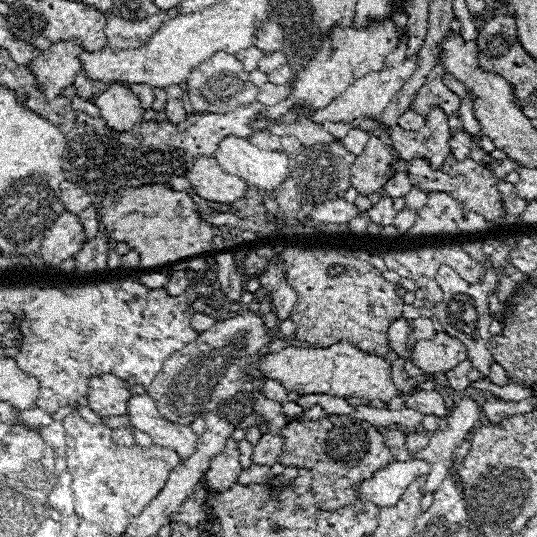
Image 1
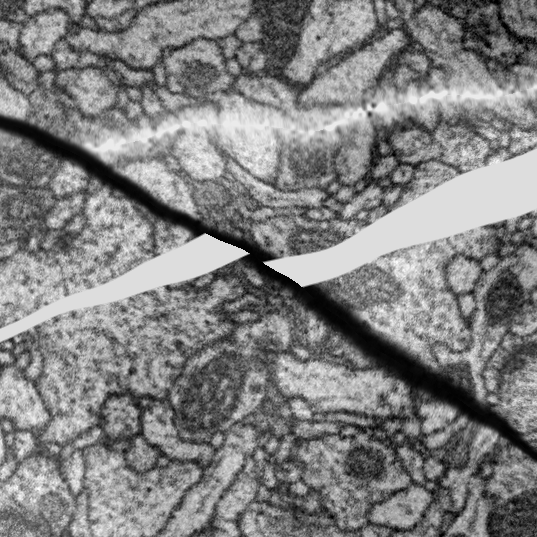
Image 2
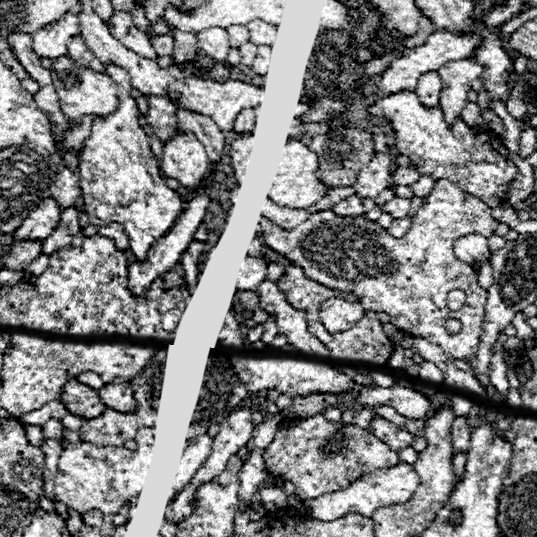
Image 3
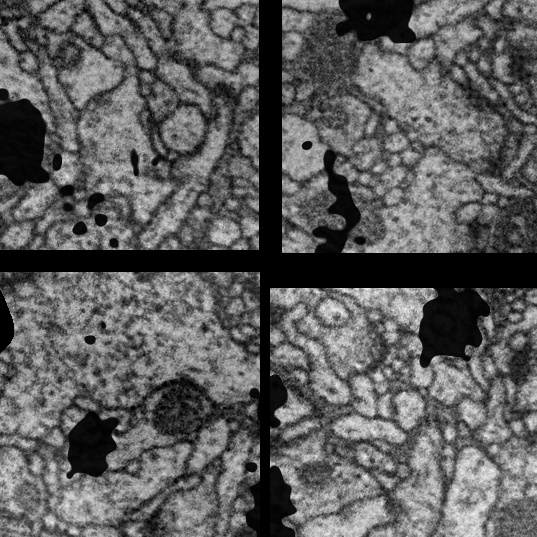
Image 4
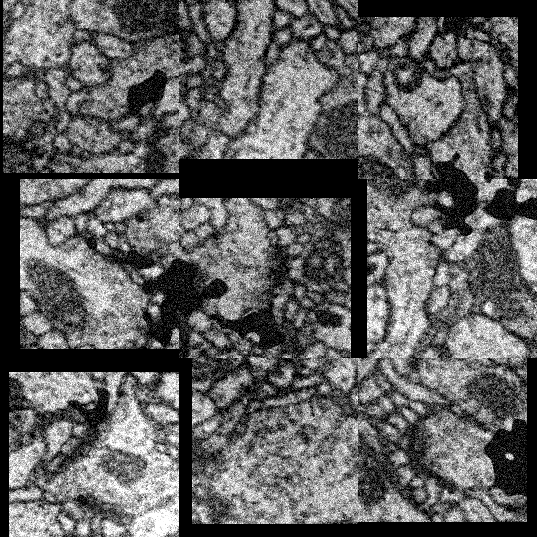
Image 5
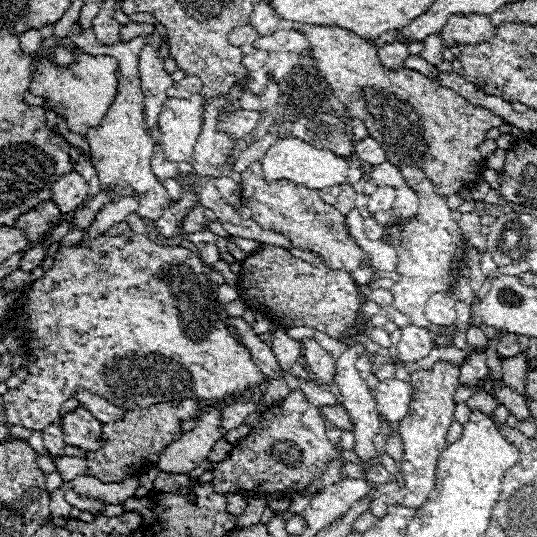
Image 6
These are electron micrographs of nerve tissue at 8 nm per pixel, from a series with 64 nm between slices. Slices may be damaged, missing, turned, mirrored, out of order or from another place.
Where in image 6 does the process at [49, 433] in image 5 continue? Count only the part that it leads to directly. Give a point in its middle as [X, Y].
[233, 417]

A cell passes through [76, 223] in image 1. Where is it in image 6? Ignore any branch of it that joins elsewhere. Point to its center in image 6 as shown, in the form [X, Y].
[35, 224]

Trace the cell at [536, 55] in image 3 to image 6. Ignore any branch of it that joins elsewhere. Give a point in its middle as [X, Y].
[533, 11]

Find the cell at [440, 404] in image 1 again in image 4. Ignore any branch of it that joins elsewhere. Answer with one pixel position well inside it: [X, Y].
[354, 427]

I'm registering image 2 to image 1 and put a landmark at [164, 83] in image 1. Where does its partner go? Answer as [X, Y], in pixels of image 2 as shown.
[142, 68]

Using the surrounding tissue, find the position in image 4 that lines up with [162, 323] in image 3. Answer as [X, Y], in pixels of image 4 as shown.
[175, 311]

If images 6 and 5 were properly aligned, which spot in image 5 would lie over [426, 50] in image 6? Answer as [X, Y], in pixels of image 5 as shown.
[87, 219]

